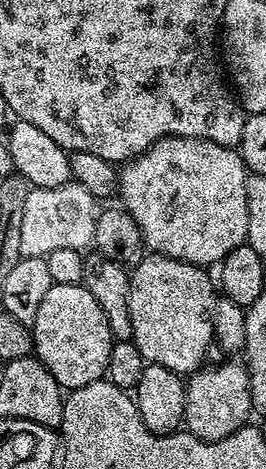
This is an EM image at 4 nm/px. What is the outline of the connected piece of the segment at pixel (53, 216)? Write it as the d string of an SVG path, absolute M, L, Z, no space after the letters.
M69 181L57 188L28 189L25 212L21 216L20 255L41 258L57 248L86 251L95 240L97 199L77 181Z

